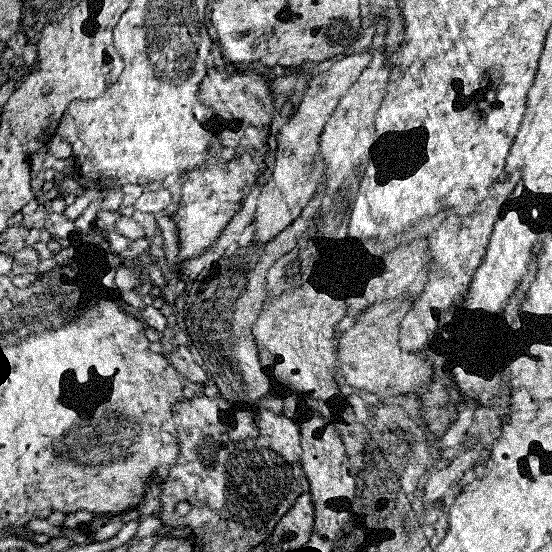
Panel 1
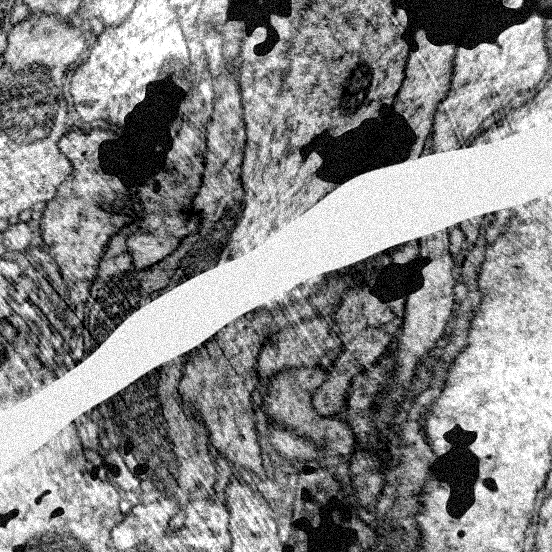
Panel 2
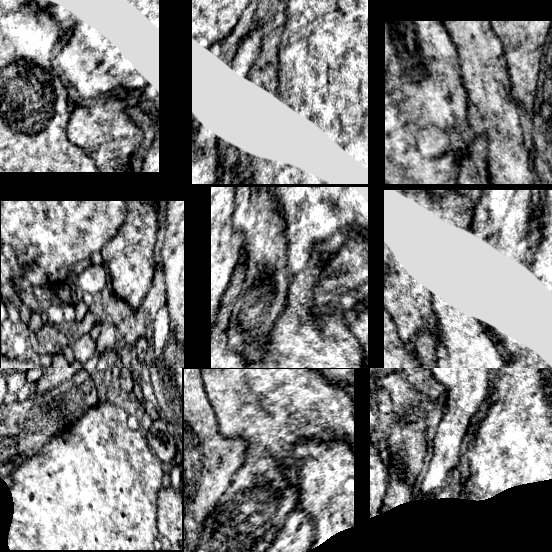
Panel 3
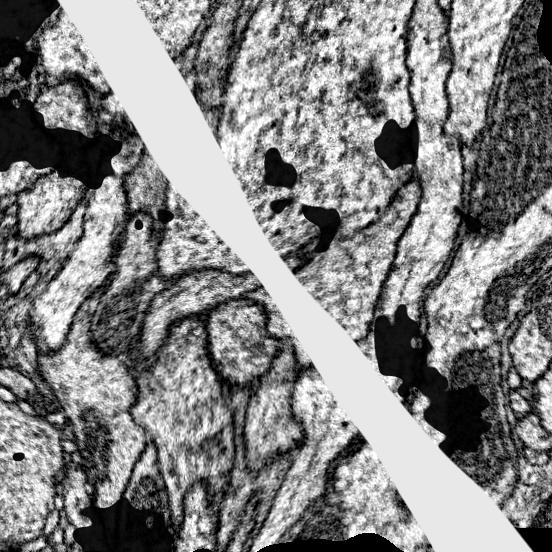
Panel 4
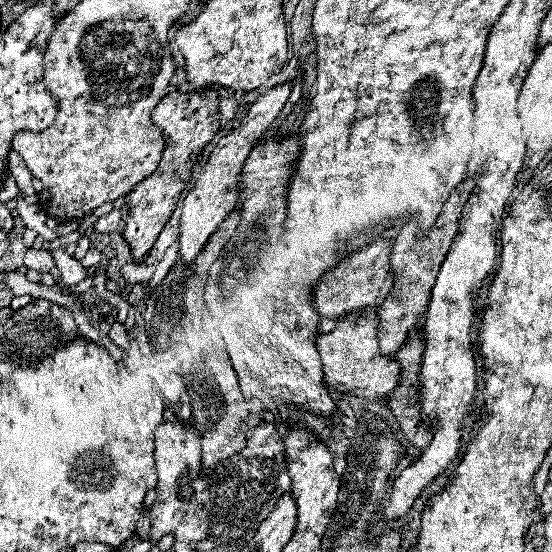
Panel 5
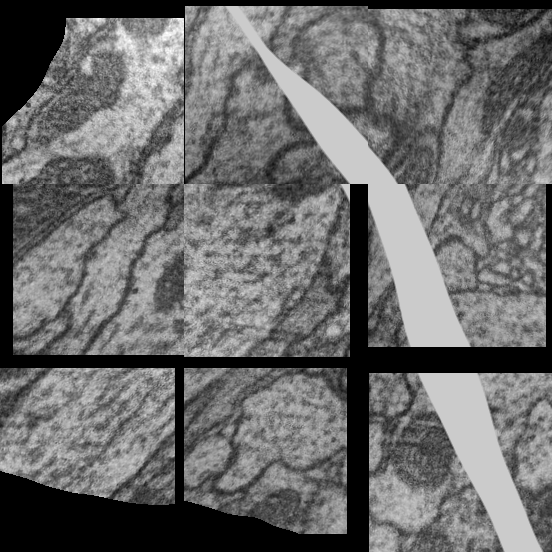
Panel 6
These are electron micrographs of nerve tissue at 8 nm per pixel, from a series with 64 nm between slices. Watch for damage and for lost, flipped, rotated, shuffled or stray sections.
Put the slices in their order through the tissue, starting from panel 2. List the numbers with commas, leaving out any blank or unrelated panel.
2, 1, 5, 3, 6, 4

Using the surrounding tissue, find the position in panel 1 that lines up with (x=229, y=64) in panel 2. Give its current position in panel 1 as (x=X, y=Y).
(x=397, y=41)

